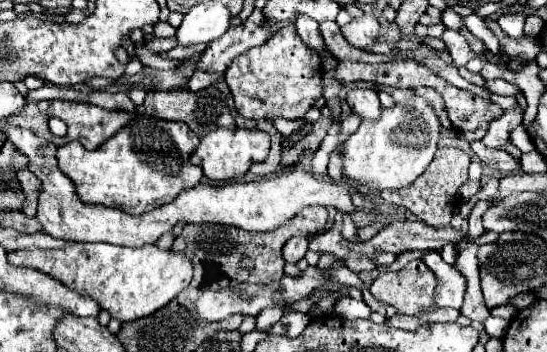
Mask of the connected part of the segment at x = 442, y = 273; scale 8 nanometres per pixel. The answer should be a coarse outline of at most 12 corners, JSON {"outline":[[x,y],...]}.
{"outline":[[438,251],[422,259],[440,281],[436,305],[460,309],[464,275]]}

